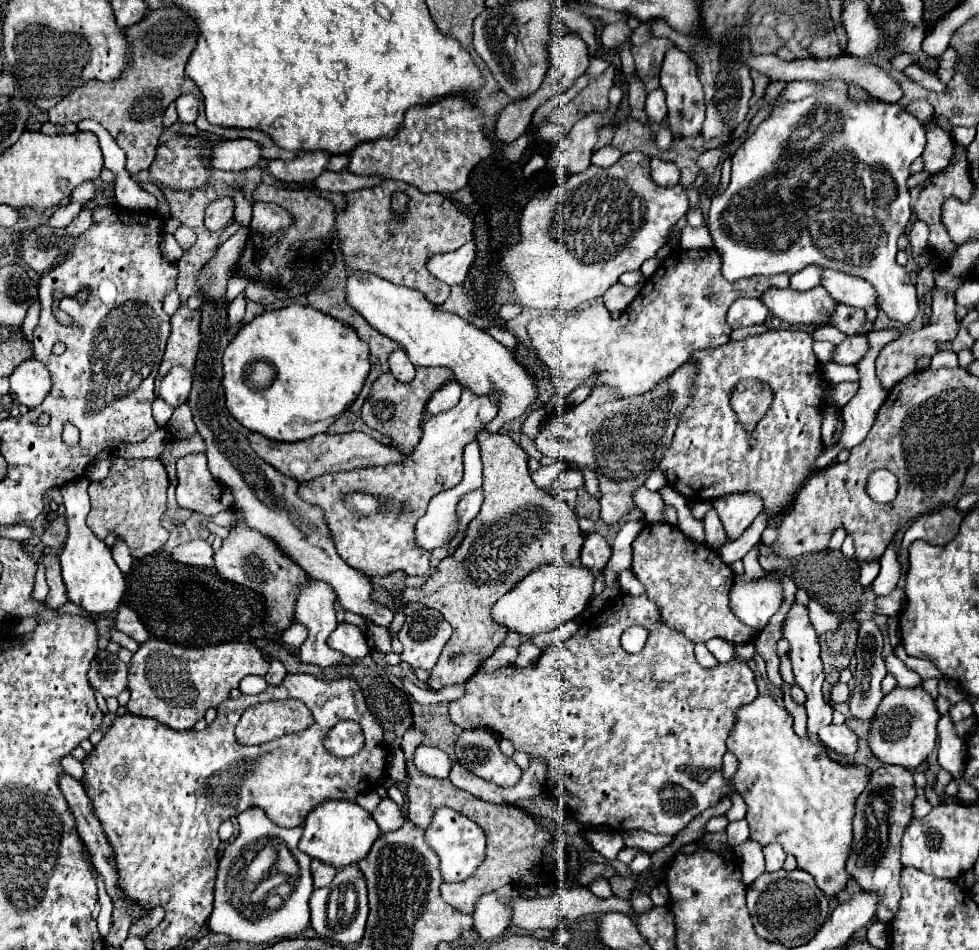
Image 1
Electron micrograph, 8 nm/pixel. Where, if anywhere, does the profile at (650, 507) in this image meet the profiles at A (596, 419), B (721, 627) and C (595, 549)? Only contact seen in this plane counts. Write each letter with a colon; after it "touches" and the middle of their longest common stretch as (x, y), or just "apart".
A: touches (632, 493)
B: touches (657, 522)
C: apart

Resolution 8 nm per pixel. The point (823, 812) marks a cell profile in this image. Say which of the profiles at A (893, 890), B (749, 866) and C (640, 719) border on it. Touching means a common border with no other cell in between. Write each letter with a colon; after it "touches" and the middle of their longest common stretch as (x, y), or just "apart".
A: touches (852, 826)
B: touches (756, 841)
C: touches (734, 720)

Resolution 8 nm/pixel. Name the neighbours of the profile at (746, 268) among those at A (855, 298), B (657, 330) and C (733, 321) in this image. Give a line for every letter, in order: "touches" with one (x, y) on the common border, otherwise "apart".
A: touches (857, 277)
B: touches (744, 277)
C: apart

